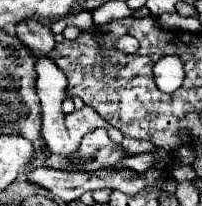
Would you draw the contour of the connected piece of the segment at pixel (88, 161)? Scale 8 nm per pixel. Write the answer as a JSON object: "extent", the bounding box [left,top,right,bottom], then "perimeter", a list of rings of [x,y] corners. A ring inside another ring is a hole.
{"extent":[46,128,126,172],"perimeter":[[[98,128],[90,132],[88,136],[82,138],[80,148],[68,162],[64,158],[48,156],[46,164],[48,168],[58,168],[58,170],[80,170],[80,172],[96,172],[104,166],[114,166],[122,158],[126,158],[126,150],[120,144],[114,144],[104,128]]]}

